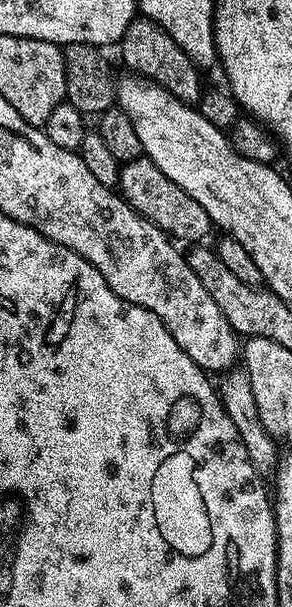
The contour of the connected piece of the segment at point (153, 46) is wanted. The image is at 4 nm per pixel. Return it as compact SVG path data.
M147 18L130 20L126 34L120 39L118 51L124 59L125 66L135 75L161 84L166 91L174 94L174 98L178 98L184 104L199 105L202 95L201 69L197 68L196 63L186 54L186 50L182 50L182 46L178 46L178 42L158 22Z

